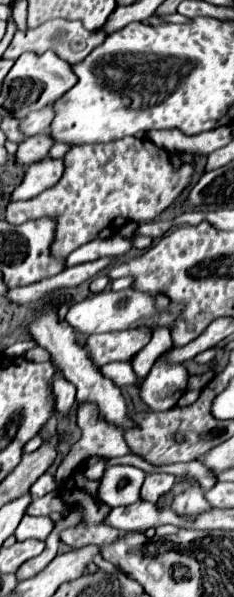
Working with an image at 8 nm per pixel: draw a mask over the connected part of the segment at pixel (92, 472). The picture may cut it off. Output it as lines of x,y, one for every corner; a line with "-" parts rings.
101,460
91,467
85,468
84,475
89,480
100,480
106,469
106,460

